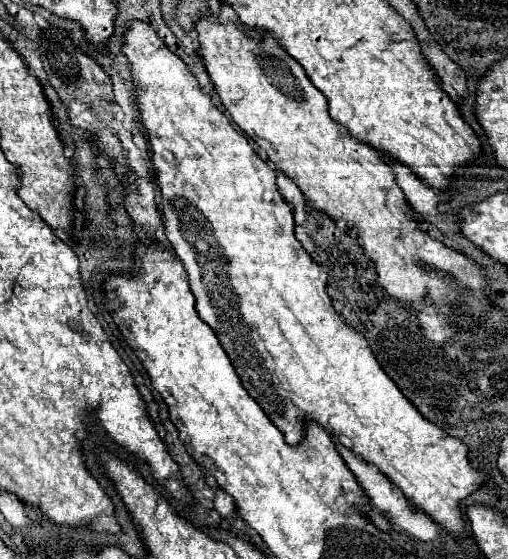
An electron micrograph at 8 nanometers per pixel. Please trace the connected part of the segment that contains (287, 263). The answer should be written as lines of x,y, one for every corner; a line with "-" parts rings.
129,20
127,32
123,34
121,52
127,56
127,60
131,64
131,82
135,86
135,94
137,94
135,104
137,104
137,110
139,110
139,122
143,126
143,134
145,134
149,148
151,148
151,166
155,170
155,184
157,184
161,198
163,198
159,210
161,210
161,220
163,220
163,226
165,226
165,236
167,236
175,254
181,258
181,262
185,266
185,272
189,276
189,286
191,286
191,292
195,296
195,308
197,308
199,318
203,318
217,332
217,338
221,340
221,346
225,348
233,368
237,370
237,374
243,382
243,388
251,394
251,398
255,398
261,404
261,408
265,410
269,420
285,434
287,444
291,444
291,446
299,444
303,440
301,422
303,420
315,420
327,432
331,432
333,438
337,442
341,442
345,448
353,450
365,462
377,466
387,478
391,478
395,482
395,486
401,488
401,492
415,506
425,510
425,514
429,514
437,524
441,524
441,528
461,536
463,530
465,530
465,522
463,522
463,516
461,516
457,504
463,498
467,498
471,492
475,492
487,480
487,476
471,468
471,464
467,460
467,448
463,448
463,442
455,440
453,436
445,436
441,428
437,428
429,420
423,420
423,416
419,416
419,412
415,412
415,408
411,408
411,402
399,392
399,388
395,388
395,382
383,372
383,368
379,368
379,362
375,360
375,356
371,356
371,348
369,348
367,340
359,332
355,332
351,326
347,326
341,320
341,316
335,312
335,308
331,306
331,298
327,294
327,272
321,270
311,260
311,256
305,252
305,248
295,238
293,212
275,186
275,170
259,156
259,152
253,148
249,138
235,130
229,116
213,106
211,98
201,90
197,78
191,74
187,64
179,56
175,56
157,38
155,30
149,24
145,24
141,20

